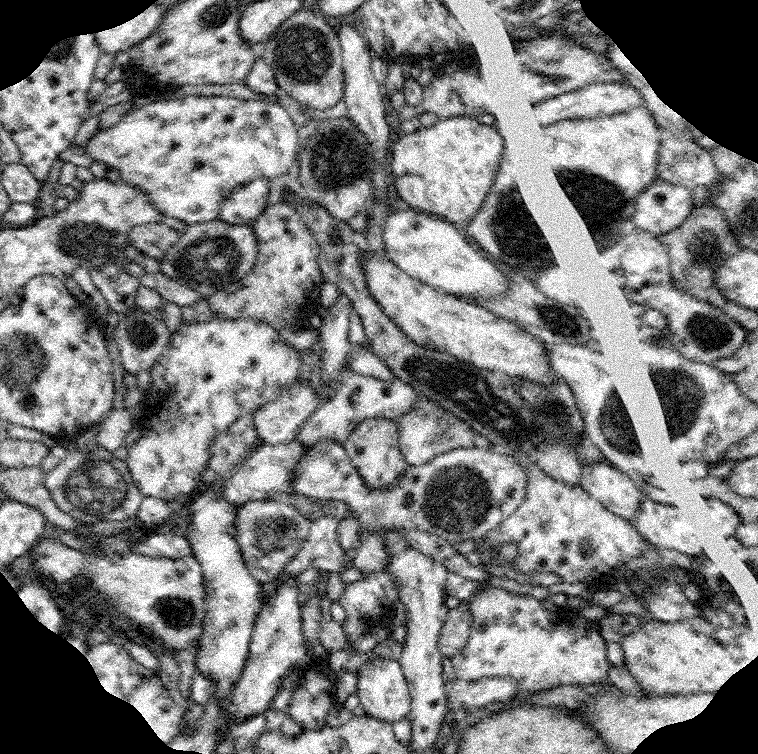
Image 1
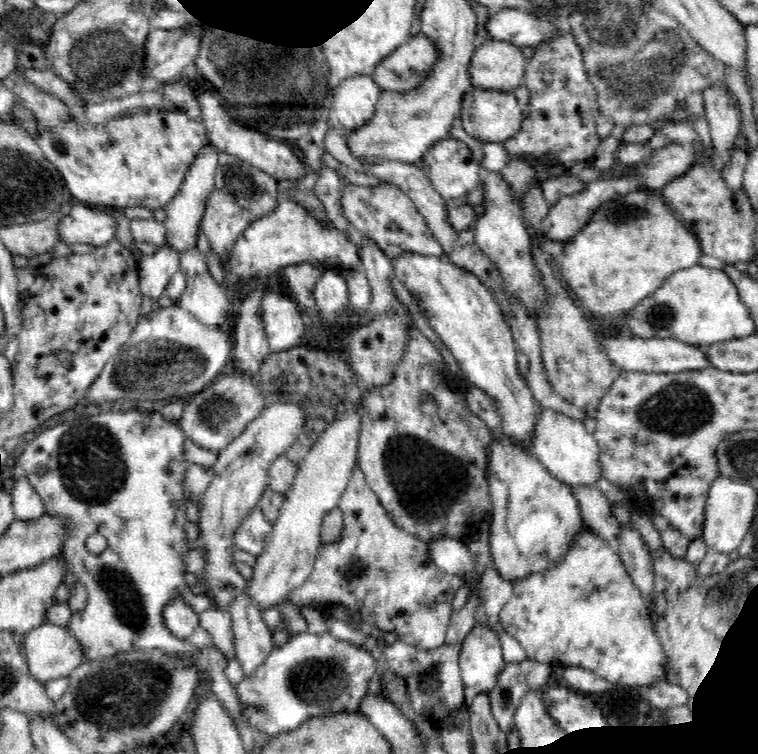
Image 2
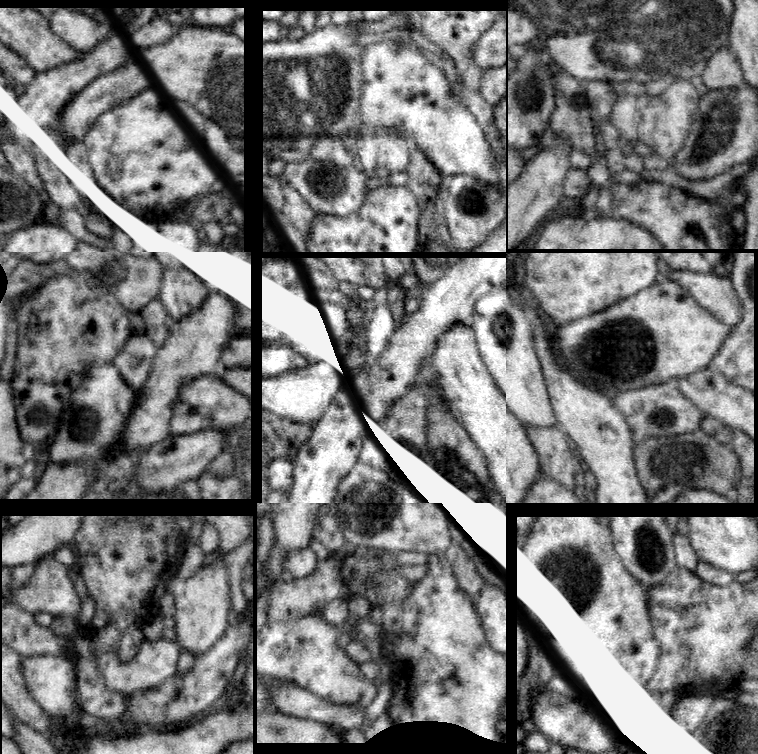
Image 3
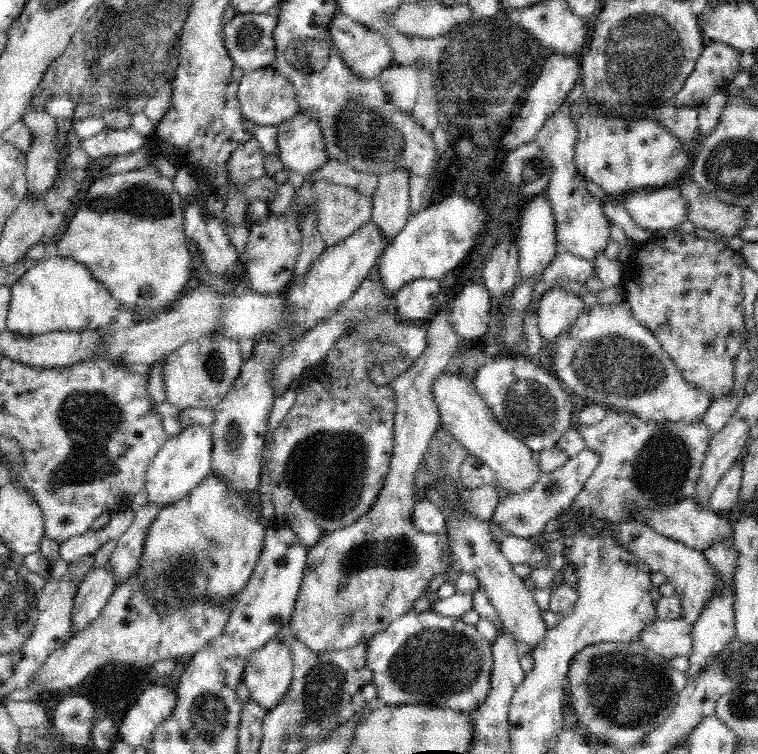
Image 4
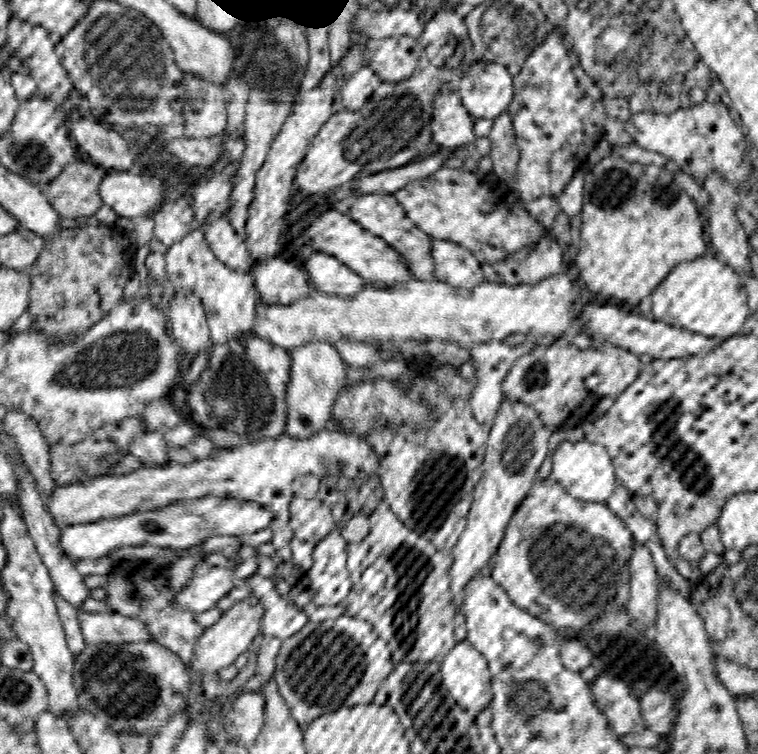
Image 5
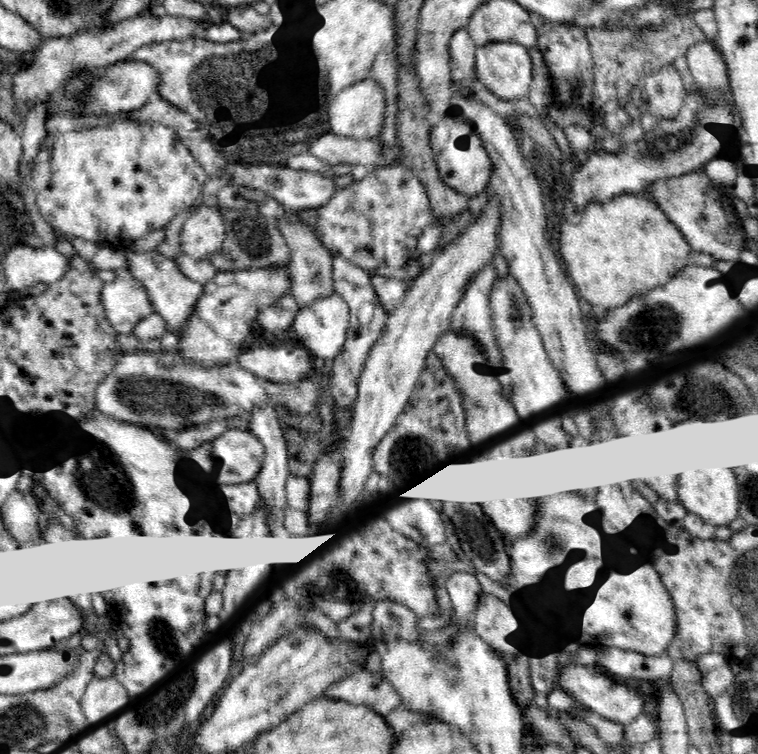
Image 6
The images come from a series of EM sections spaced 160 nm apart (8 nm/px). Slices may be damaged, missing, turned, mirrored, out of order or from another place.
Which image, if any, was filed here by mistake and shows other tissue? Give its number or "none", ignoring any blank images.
none

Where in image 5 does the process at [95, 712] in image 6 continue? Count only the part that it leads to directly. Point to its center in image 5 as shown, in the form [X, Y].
[98, 628]

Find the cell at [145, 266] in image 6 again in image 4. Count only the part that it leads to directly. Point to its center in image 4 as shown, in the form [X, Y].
[559, 309]

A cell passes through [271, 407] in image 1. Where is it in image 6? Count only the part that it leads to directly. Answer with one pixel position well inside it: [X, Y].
[323, 327]

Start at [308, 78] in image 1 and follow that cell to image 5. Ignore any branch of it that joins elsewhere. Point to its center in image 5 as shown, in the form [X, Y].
[487, 89]

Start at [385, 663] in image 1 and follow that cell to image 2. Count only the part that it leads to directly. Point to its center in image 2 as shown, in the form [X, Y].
[242, 474]

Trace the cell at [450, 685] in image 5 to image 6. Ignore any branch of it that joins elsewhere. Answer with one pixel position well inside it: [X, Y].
[498, 626]

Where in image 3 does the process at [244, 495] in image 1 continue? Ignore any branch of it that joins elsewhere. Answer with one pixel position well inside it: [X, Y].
[245, 352]

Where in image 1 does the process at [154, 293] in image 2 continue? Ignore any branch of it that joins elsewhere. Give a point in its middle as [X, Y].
[86, 488]

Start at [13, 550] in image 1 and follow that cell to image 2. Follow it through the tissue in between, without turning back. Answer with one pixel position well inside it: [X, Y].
[85, 225]

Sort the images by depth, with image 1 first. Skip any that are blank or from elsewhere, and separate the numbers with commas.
1, 3, 6, 2, 4, 5

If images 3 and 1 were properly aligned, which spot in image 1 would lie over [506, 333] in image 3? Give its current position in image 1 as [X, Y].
[439, 247]

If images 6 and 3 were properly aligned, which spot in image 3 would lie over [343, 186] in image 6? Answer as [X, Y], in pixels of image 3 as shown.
[353, 194]

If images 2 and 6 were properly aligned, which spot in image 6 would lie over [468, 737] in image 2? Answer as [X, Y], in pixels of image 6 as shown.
[499, 715]

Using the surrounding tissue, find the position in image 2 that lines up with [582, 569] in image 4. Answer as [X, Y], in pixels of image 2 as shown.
[167, 571]

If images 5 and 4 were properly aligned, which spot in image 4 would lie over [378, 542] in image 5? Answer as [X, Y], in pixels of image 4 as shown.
[388, 532]

